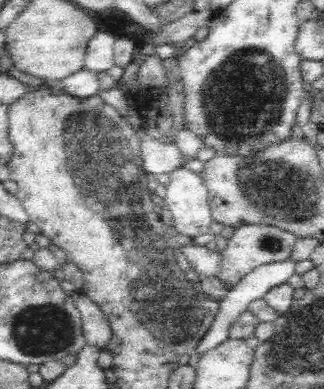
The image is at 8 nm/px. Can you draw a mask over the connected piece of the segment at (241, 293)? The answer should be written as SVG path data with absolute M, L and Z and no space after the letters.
M289 258L280 262L269 262L268 264L262 264L258 268L254 268L250 274L246 274L234 288L231 288L219 301L219 311L216 314L216 318L210 326L210 330L206 332L204 338L197 343L195 352L202 354L203 352L216 348L222 342L228 340L228 331L230 325L238 318L244 311L247 310L247 306L253 300L260 300L264 298L266 292L270 292L272 288L284 284L295 273L296 262L292 262Z

